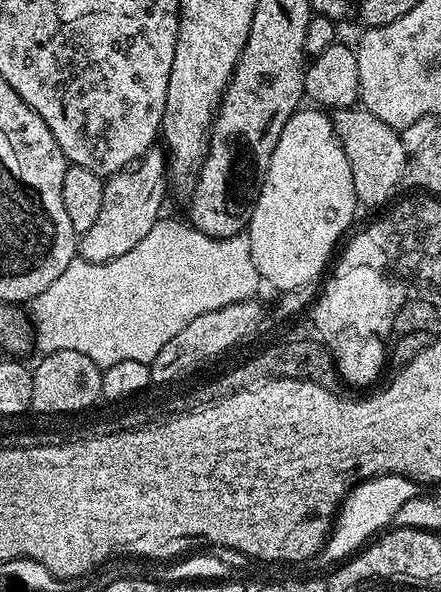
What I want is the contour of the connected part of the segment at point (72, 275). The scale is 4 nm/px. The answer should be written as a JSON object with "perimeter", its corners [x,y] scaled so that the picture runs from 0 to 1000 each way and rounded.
{"perimeter":[[[365,368],[351,377],[347,389],[338,389],[338,395],[329,395],[329,402],[320,402],[320,409],[311,409],[311,416],[302,416],[302,422],[274,429],[274,436],[256,436],[236,446],[213,446],[186,436],[161,439],[156,449],[147,449],[147,456],[138,456],[129,476],[120,476],[120,483],[93,490],[93,497],[84,497],[66,510],[66,539],[75,549],[77,586],[91,588],[91,596],[98,598],[129,591],[175,591],[175,598],[193,598],[193,605],[211,605],[211,611],[234,625],[256,613],[290,608],[340,617],[342,608],[356,605],[356,591],[365,591],[365,584],[374,584],[374,578],[383,578],[383,571],[392,571],[417,551],[429,551],[429,544],[438,544],[438,537],[447,537],[456,530],[474,530],[474,524],[501,524],[501,517],[519,517],[549,507],[571,505],[580,498],[578,492],[585,490],[587,480],[592,481],[592,468],[574,443],[567,397],[544,395],[494,405],[481,399],[467,399],[460,392],[449,392],[444,385],[420,382],[417,373],[408,372]]]}

